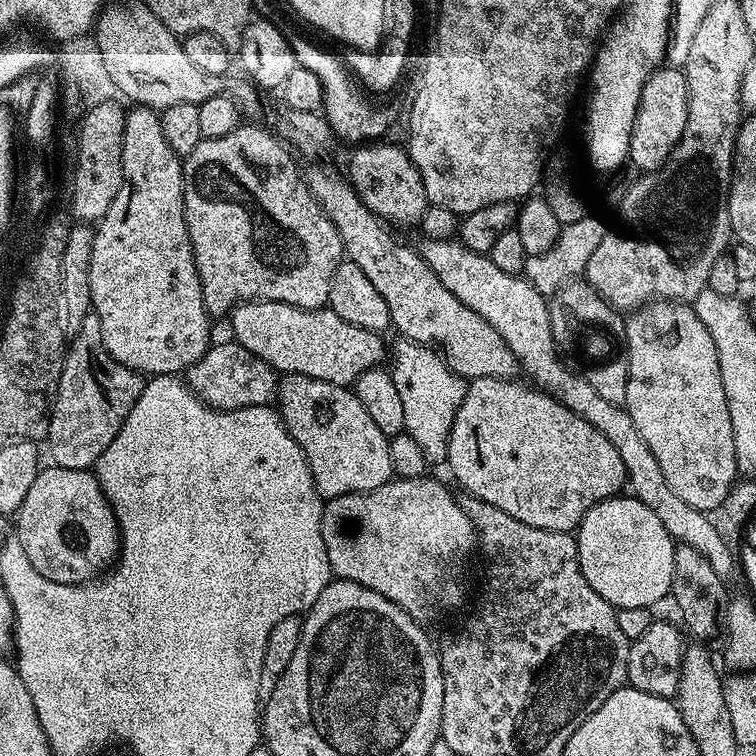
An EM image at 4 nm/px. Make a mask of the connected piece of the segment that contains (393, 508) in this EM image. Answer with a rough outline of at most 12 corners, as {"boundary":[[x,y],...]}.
{"boundary":[[425,474],[333,496],[333,577],[428,626],[464,600],[463,503]]}

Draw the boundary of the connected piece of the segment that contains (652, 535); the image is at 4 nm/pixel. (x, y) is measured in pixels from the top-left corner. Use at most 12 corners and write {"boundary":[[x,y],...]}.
{"boundary":[[635,496],[598,502],[574,535],[613,608],[671,593],[678,545]]}

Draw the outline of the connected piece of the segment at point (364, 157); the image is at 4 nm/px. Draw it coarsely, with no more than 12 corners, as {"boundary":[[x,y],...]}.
{"boundary":[[401,145],[353,147],[346,179],[389,225],[430,207]]}

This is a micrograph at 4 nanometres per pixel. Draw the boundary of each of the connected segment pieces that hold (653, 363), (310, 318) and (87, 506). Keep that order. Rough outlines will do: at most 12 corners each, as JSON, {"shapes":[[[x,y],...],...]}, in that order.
{"shapes":[[[625,319],[625,410],[670,490],[712,514],[738,473],[710,330]],[[331,308],[230,313],[235,343],[277,373],[355,385],[385,337]],[[41,467],[14,536],[42,578],[115,565],[120,525],[88,470]]]}

